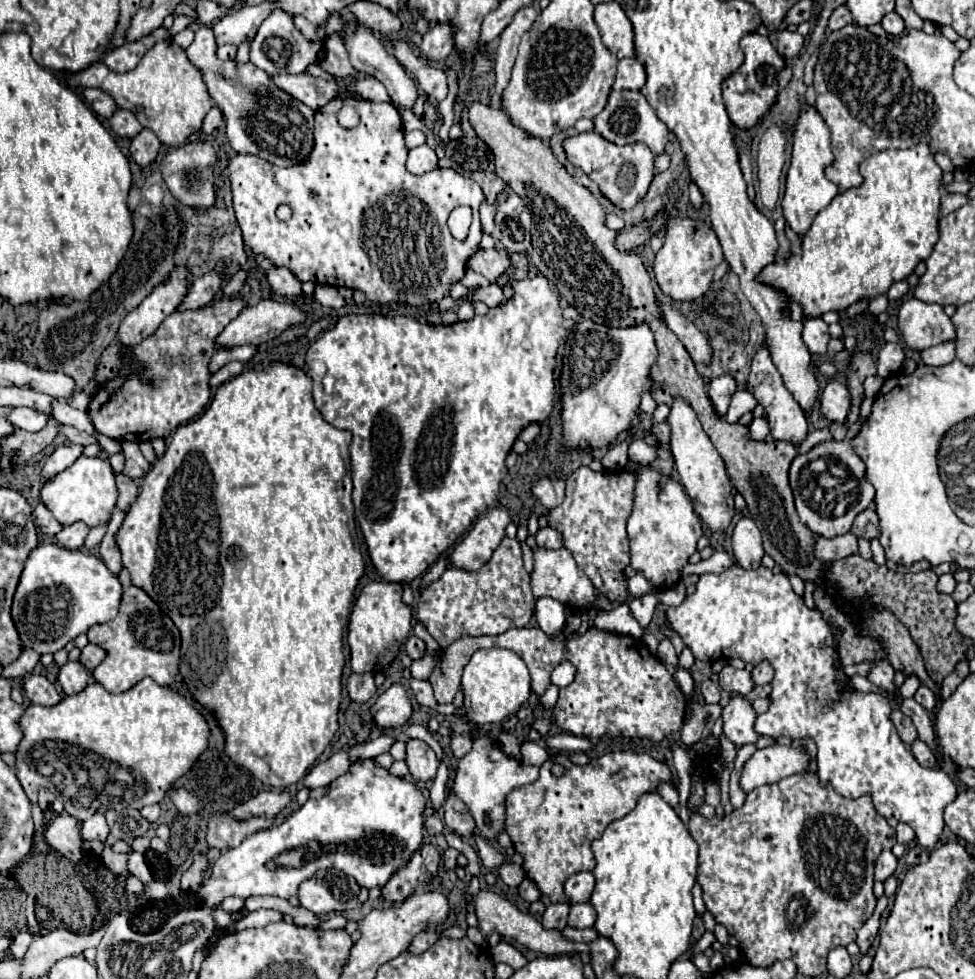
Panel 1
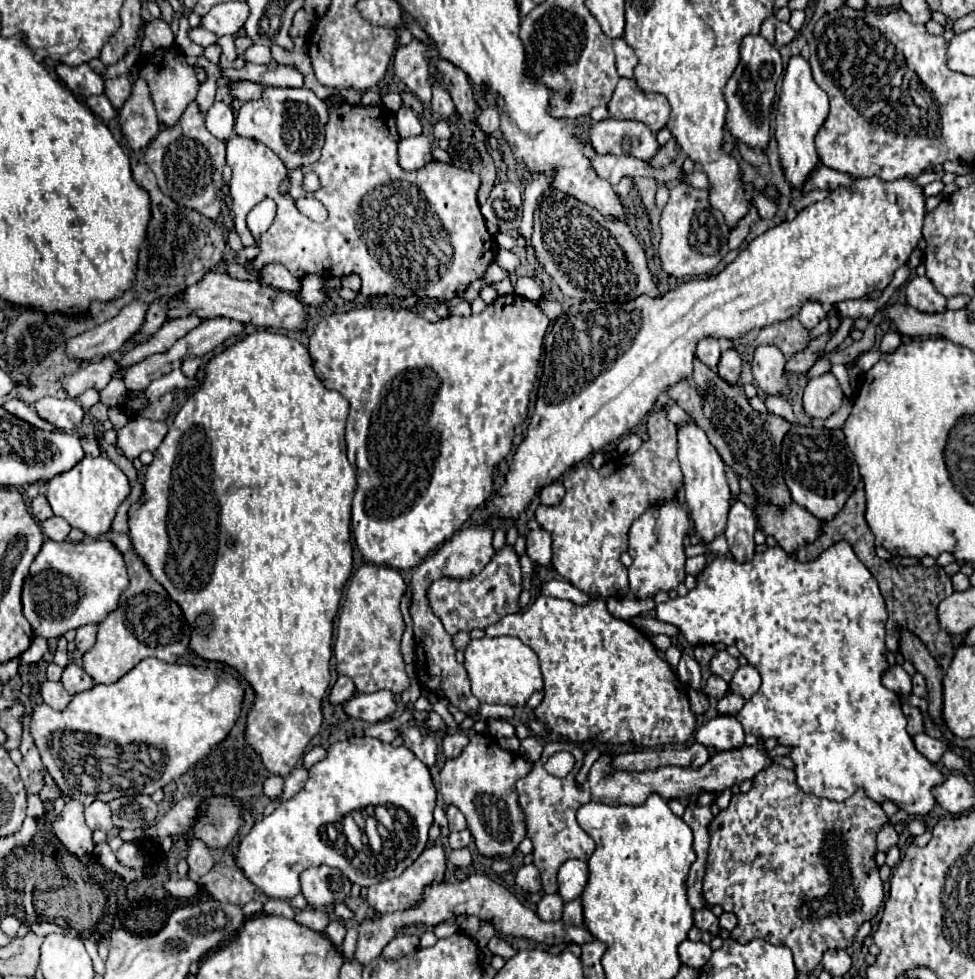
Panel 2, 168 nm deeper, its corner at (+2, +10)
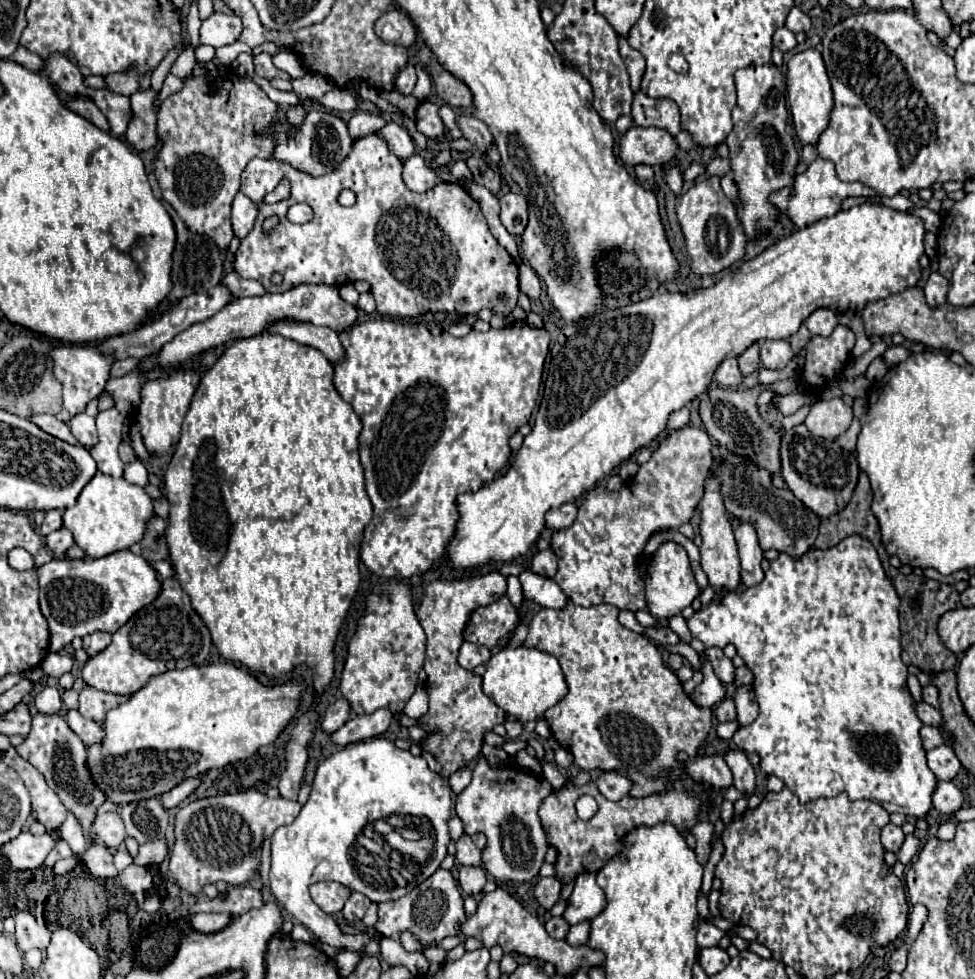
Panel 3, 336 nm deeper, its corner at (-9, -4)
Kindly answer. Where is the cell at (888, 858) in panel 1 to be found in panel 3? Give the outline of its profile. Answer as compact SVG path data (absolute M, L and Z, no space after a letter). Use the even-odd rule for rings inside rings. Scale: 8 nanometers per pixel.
M887 824L883 830L881 830L881 844L885 846L887 852L899 852L899 848L903 846L905 842L905 834L899 826L895 824Z

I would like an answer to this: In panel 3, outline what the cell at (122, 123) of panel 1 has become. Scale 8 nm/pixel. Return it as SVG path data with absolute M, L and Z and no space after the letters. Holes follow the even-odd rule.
M75 98L75 100L69 100L65 102L67 108L71 108L73 112L77 112L79 116L87 118L89 122L93 122L97 128L109 132L109 120L105 118L105 114L91 102L91 100L85 100L85 98Z

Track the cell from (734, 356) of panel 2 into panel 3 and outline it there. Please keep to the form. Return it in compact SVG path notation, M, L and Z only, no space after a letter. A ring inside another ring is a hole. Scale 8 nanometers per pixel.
M753 344L739 356L739 370L743 376L751 376L759 368L759 344Z

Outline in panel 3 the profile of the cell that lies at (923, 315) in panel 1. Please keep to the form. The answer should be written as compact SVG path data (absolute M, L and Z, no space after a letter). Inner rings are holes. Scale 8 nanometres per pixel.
M935 272L935 274L929 276L923 292L925 292L927 304L931 308L939 308L939 306L943 306L947 302L947 280L941 274Z

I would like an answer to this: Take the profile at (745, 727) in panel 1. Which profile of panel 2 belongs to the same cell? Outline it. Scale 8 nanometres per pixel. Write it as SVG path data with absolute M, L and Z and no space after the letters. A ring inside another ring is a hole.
M718 716L696 732L696 742L710 746L718 752L736 750L744 746L744 730L736 716Z

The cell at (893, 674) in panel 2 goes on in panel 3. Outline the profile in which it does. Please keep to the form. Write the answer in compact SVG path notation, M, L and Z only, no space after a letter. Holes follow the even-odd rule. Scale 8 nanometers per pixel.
M917 702L915 704L915 710L917 710L917 716L919 716L919 720L923 722L923 724L931 724L931 726L937 726L937 728L941 728L941 712L937 710L937 708L933 708L933 706L929 706L927 702Z

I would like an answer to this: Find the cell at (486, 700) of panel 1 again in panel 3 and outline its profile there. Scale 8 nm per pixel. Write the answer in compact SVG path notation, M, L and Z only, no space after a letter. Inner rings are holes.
M517 646L503 648L491 656L483 674L483 692L519 722L529 722L537 720L547 708L555 706L567 694L567 684L559 662L551 654Z

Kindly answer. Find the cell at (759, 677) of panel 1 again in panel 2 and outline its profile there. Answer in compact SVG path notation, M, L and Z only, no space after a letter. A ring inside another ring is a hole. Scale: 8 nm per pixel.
M746 664L742 668L736 670L736 674L732 676L730 682L730 692L742 696L742 698L752 698L752 694L756 694L760 688L760 674L756 672L754 666Z

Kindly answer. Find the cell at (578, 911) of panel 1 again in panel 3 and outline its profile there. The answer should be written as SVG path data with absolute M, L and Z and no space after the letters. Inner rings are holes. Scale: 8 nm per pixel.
M583 920L575 926L571 926L569 934L567 934L567 942L571 946L581 946L581 944L587 944L589 942L589 920Z

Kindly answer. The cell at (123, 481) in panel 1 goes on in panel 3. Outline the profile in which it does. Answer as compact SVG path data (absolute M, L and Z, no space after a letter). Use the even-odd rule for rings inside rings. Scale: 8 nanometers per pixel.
M155 514L147 522L145 536L137 544L133 544L129 550L137 556L143 556L145 560L165 560L167 558L167 546L163 540L165 526L167 526L167 522Z

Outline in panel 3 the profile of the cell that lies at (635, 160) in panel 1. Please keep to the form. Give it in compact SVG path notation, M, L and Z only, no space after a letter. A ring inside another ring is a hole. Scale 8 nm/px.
M631 126L619 142L619 158L627 166L647 164L663 166L673 160L677 152L677 142L671 134L661 128L641 128Z

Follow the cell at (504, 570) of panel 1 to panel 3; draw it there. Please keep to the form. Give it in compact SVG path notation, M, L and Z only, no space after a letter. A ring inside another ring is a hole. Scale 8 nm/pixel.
M503 594L489 606L479 606L471 614L465 626L465 640L493 648L503 636L507 636L517 626L517 622L517 608L511 604L509 596Z

